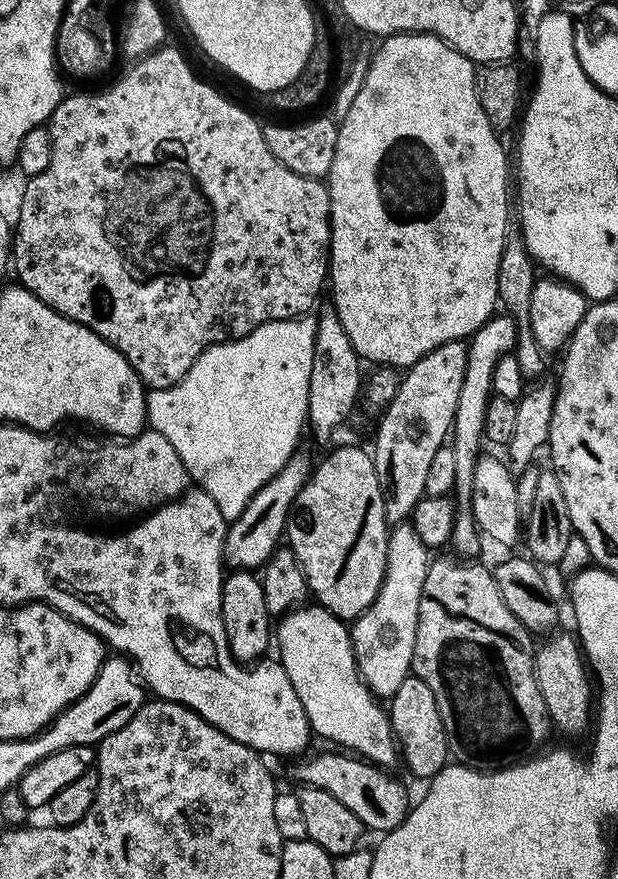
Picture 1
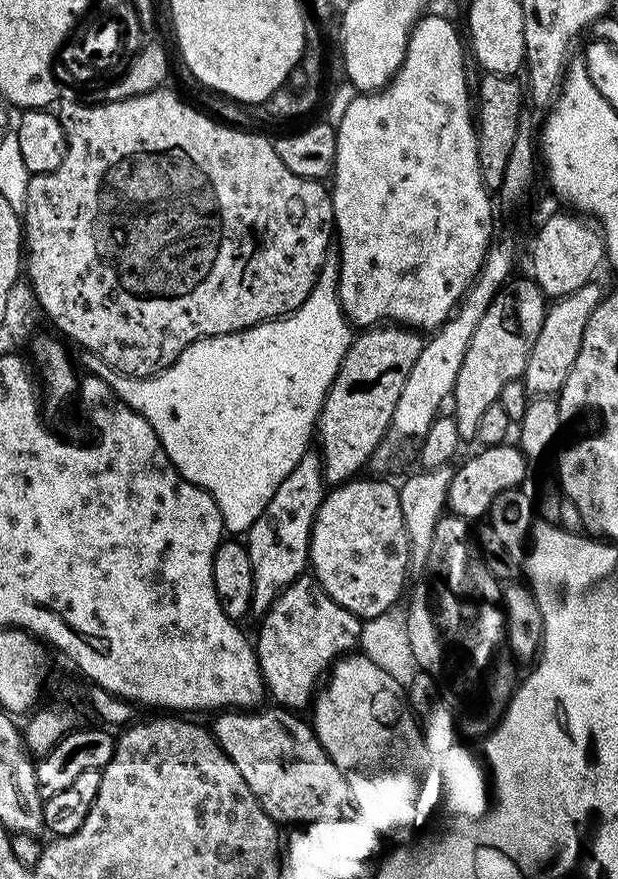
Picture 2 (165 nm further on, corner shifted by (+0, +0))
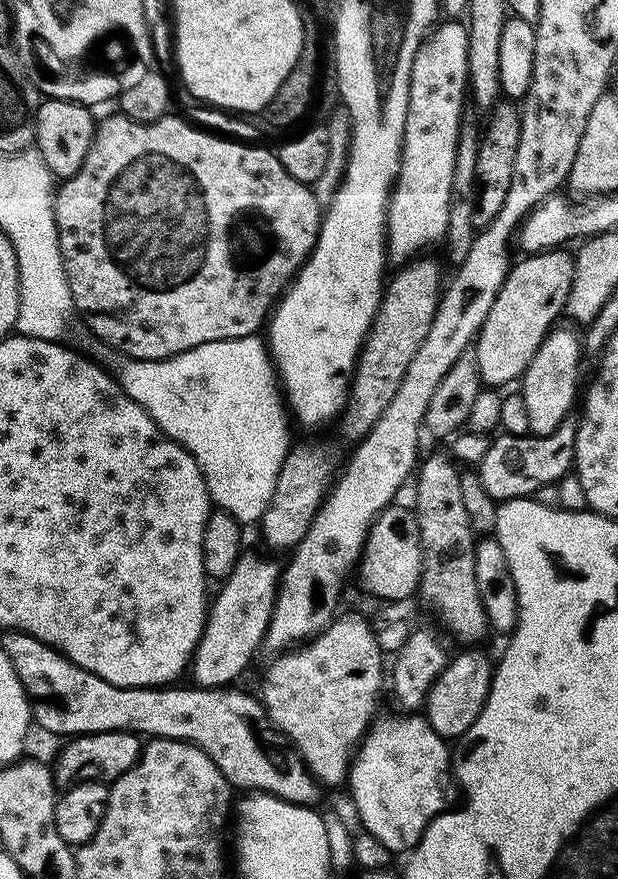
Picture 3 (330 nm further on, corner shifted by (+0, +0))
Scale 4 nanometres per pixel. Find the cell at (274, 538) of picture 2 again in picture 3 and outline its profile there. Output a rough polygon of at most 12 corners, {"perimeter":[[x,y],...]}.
{"perimeter":[[241,551],[190,656],[201,688],[236,682],[265,643],[282,564]]}

